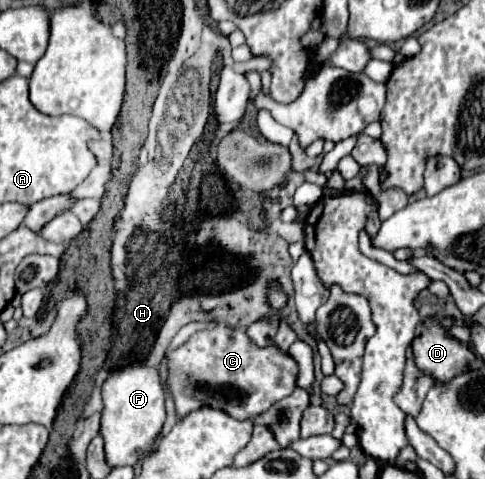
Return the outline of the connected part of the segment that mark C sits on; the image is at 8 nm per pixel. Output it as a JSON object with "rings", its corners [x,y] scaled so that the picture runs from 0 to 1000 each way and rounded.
{"rings":[[[439,683],[406,691],[365,733],[348,737],[348,816],[361,837],[365,871],[435,846],[460,854],[485,875],[522,875],[555,846],[588,833],[608,812],[612,758],[600,741],[579,737],[567,720],[526,720],[501,687]]]}

